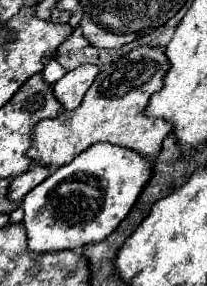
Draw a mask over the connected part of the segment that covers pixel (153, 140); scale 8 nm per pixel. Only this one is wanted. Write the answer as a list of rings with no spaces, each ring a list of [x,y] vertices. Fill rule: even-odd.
[[[142,45],[122,55],[110,67],[98,73],[96,81],[88,89],[84,101],[74,111],[64,111],[56,119],[42,119],[32,129],[32,147],[28,149],[28,157],[38,165],[46,165],[52,171],[70,163],[90,145],[108,141],[120,147],[128,147],[138,151],[144,157],[152,157],[160,153],[164,137],[172,131],[172,125],[166,119],[146,117],[144,109],[154,91],[162,87],[162,77],[170,69],[170,61],[166,61],[162,47]]]

